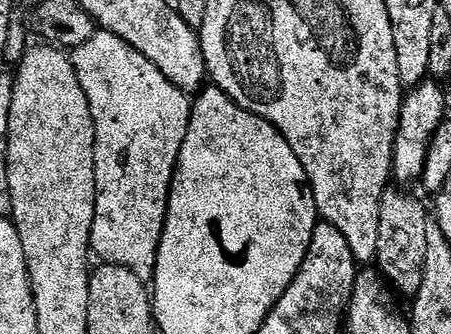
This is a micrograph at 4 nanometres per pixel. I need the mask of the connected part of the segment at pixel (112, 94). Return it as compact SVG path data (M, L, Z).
M102 30L96 31L92 40L87 40L76 52L73 52L73 63L75 73L81 82L81 90L85 90L85 98L89 98L89 106L95 123L95 213L93 214L93 230L91 231L91 252L100 256L103 264L116 264L125 270L129 270L144 282L151 282L155 279L155 267L157 266L157 250L161 242L161 234L167 217L167 199L171 193L171 179L177 166L177 158L181 154L181 146L185 142L185 134L189 130L189 118L191 117L192 97L181 91L145 54L133 50L121 38L117 38L111 32Z

